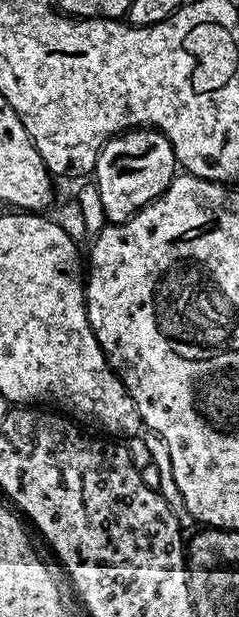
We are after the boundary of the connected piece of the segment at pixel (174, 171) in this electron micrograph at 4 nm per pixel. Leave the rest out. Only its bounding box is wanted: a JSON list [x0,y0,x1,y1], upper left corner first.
[97,129,179,223]

